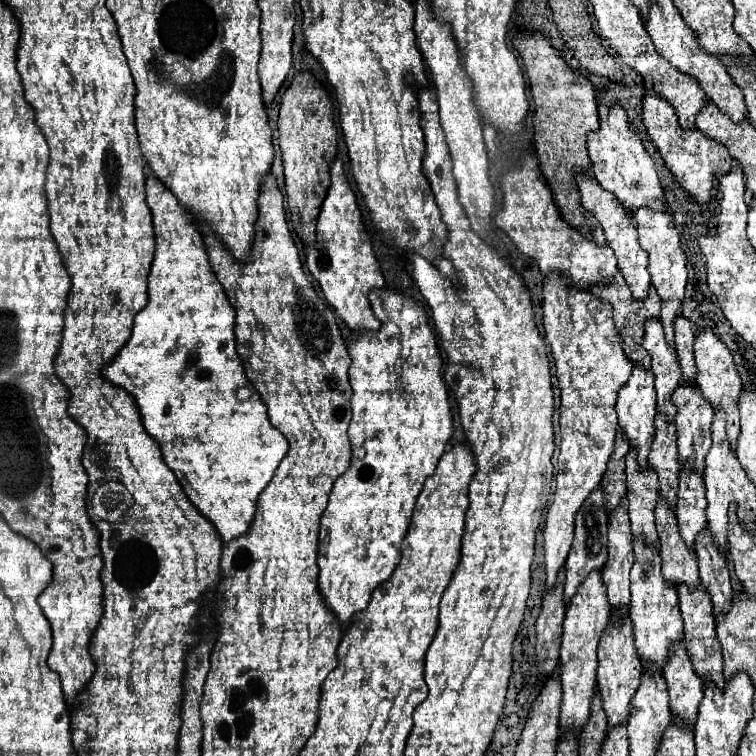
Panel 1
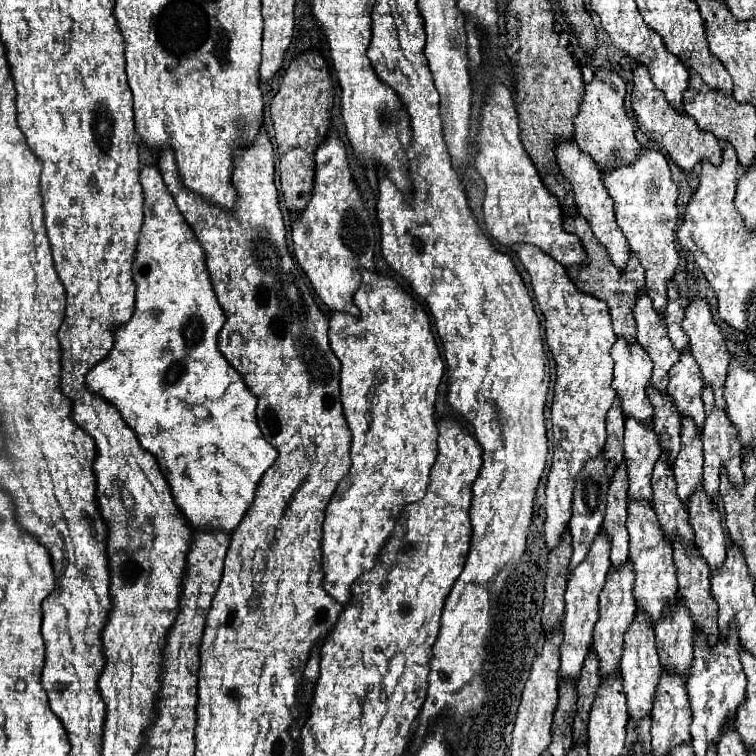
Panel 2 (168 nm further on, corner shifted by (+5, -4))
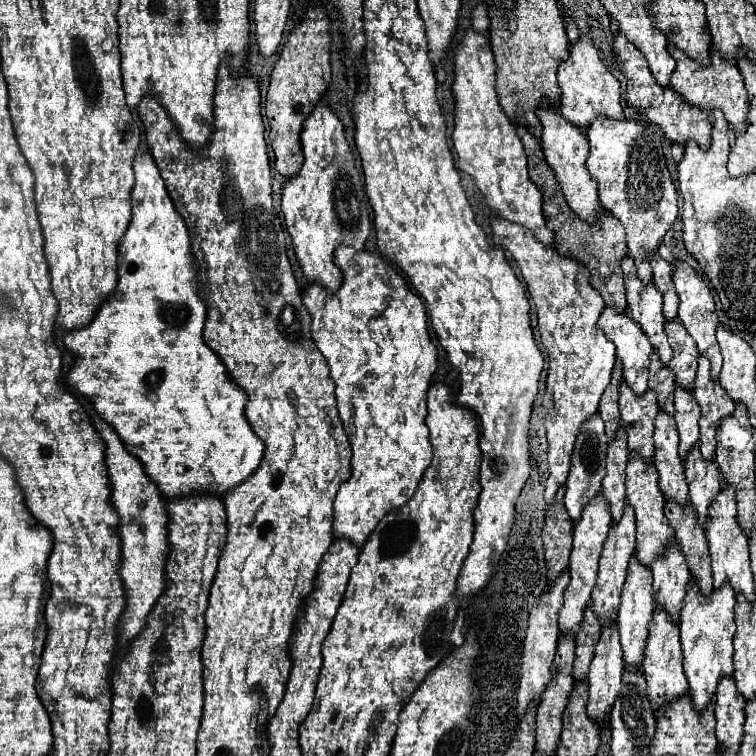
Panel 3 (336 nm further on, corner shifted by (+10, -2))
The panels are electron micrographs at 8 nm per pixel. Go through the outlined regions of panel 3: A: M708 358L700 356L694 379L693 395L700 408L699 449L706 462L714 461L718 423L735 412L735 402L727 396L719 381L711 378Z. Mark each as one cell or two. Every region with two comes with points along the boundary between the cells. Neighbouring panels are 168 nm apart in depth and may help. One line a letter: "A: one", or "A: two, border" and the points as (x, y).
A: one

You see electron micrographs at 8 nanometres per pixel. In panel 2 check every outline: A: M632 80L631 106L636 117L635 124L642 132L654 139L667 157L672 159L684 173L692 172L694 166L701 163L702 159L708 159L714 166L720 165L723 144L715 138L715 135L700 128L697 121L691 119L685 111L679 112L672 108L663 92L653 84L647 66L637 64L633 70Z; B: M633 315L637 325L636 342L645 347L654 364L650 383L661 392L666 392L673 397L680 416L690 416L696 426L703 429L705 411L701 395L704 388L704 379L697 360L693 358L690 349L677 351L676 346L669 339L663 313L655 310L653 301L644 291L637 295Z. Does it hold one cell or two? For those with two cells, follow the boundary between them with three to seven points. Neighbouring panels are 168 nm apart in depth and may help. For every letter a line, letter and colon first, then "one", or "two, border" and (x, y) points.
A: one
B: two, border (680, 352), (678, 360), (668, 371), (669, 379), (666, 391)

